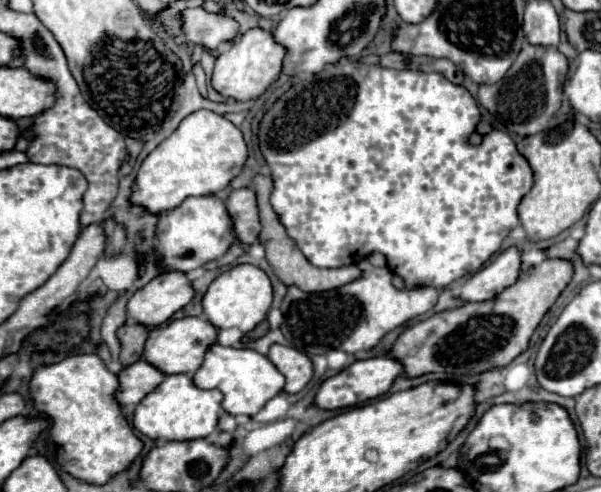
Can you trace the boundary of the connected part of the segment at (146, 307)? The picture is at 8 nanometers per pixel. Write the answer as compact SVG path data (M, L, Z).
M160 273L130 297L126 305L126 315L138 325L158 327L166 323L178 309L188 305L192 297L194 289L190 287L184 273Z

